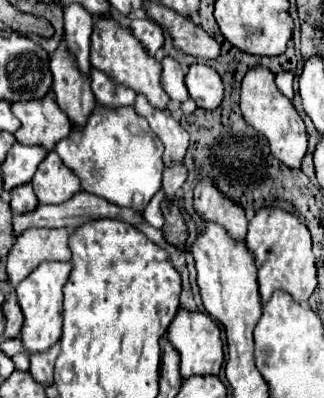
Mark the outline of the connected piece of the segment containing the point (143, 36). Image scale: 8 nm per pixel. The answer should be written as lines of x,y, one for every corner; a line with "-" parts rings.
136,19
130,23
130,31
132,35
142,43
142,47
146,49
146,53
150,57
154,57
154,53
164,45
164,31
158,23
150,21
150,19

